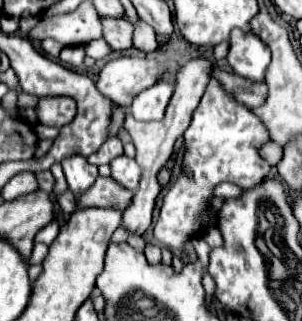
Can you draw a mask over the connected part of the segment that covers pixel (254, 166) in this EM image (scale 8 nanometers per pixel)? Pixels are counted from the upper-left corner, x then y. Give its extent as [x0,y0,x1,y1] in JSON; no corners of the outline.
[153,79,271,255]

